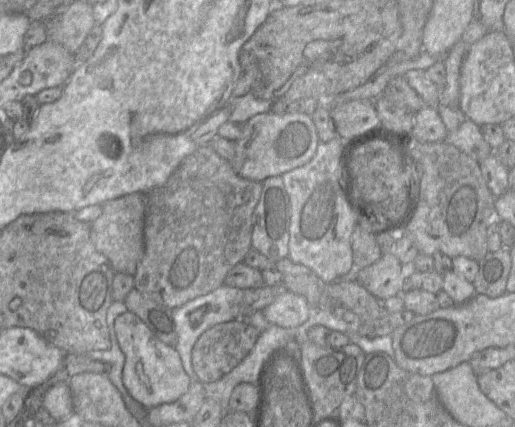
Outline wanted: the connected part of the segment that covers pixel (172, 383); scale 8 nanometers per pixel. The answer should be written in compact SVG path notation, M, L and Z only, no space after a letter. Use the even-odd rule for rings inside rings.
M127 311L115 319L115 333L125 355L122 380L130 396L149 410L175 402L189 390L192 379L185 372L175 347L160 341L145 323Z

